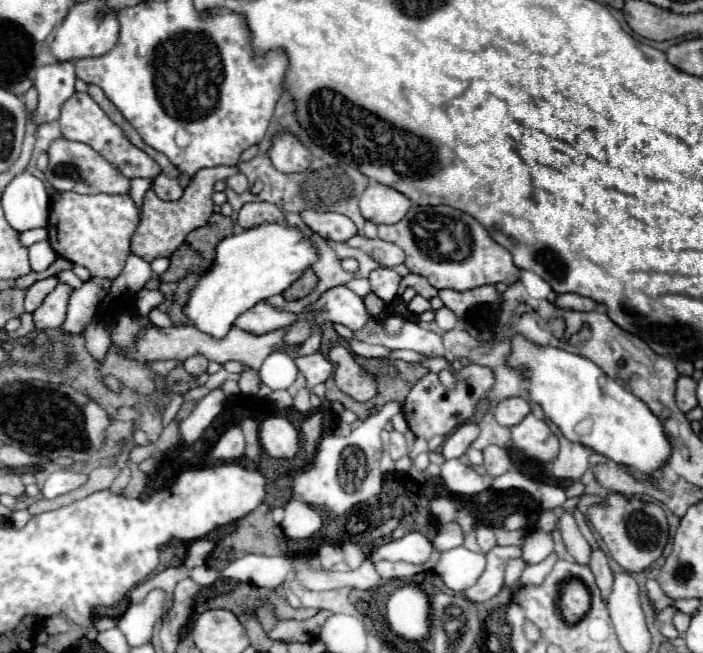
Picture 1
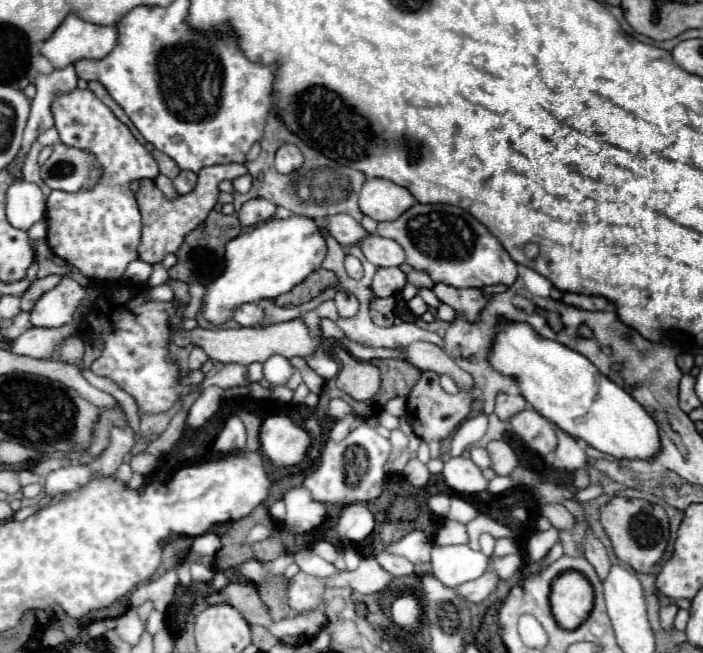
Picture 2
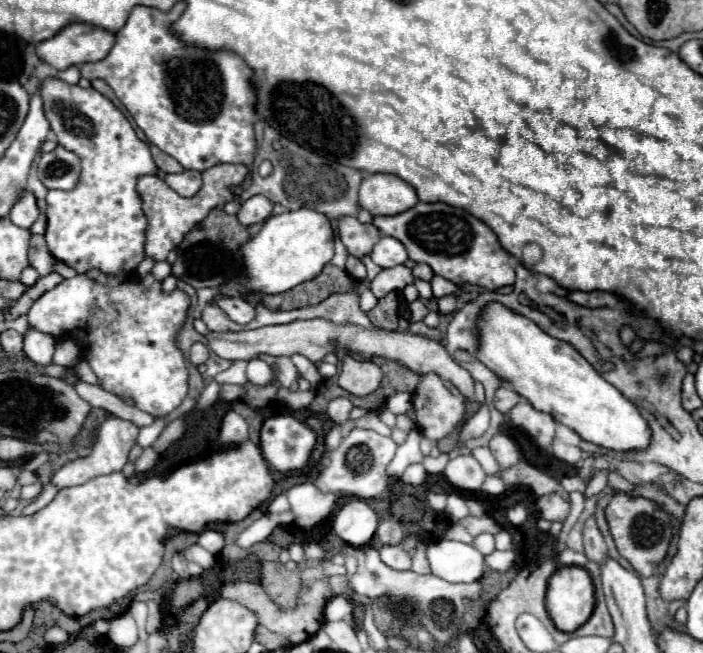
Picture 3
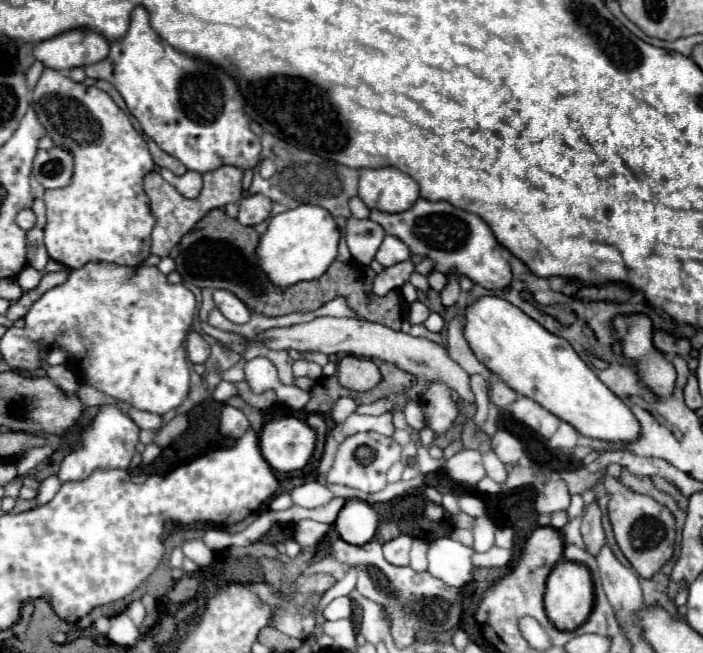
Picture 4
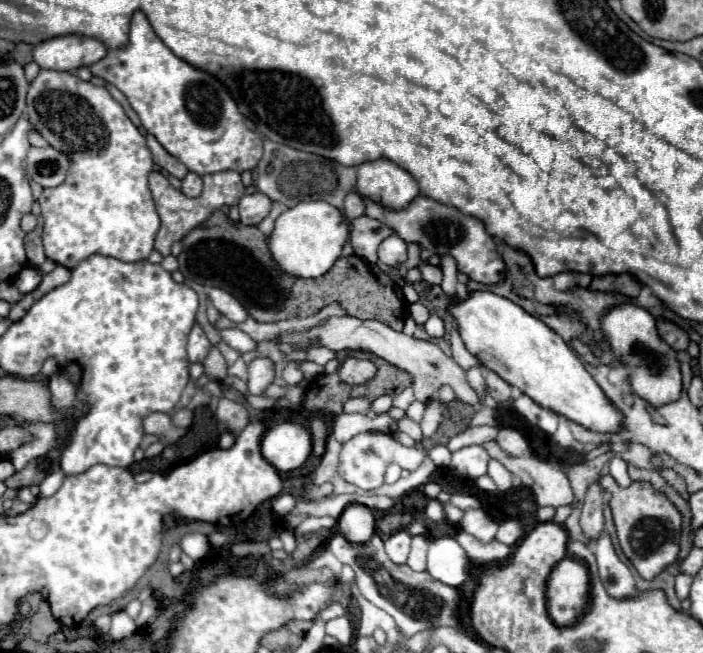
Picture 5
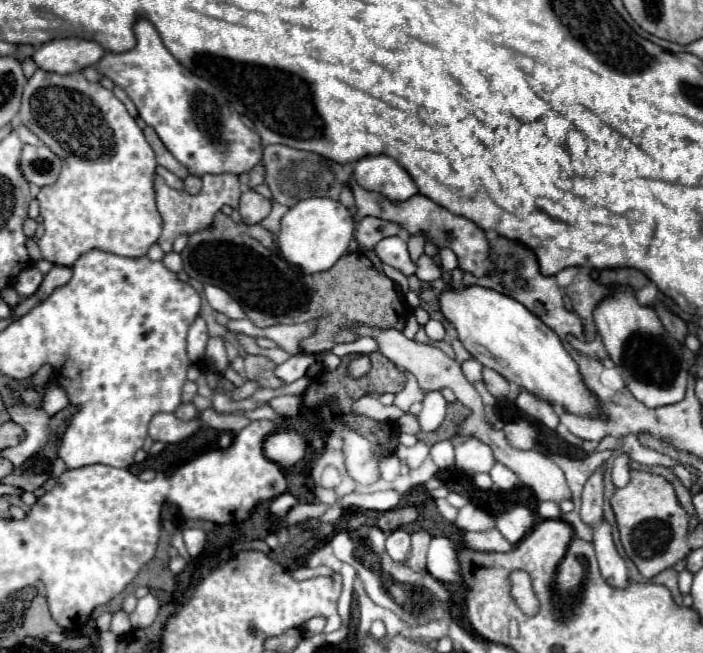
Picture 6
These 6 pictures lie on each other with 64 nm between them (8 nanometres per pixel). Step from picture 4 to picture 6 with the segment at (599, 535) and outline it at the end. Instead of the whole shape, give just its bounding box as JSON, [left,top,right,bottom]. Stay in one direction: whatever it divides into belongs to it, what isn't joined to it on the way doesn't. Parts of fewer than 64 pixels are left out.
[582,466,606,524]

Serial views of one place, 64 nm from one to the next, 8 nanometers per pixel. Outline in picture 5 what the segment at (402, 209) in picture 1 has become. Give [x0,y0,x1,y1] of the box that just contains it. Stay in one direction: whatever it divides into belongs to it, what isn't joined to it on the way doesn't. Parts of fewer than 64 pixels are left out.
[356,158,420,208]

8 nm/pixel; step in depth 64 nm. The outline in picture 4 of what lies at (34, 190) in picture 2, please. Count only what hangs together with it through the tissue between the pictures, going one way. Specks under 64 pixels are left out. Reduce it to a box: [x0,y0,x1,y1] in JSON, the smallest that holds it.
[16,210,36,230]

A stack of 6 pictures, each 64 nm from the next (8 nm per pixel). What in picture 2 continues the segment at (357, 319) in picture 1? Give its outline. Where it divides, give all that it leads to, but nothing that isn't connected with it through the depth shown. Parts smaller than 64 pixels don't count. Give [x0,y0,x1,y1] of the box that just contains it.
[334,288,358,318]

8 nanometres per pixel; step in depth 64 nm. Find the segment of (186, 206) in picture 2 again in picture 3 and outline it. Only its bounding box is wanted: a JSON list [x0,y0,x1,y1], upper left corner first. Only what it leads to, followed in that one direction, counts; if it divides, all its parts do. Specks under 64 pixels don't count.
[138,164,250,260]

